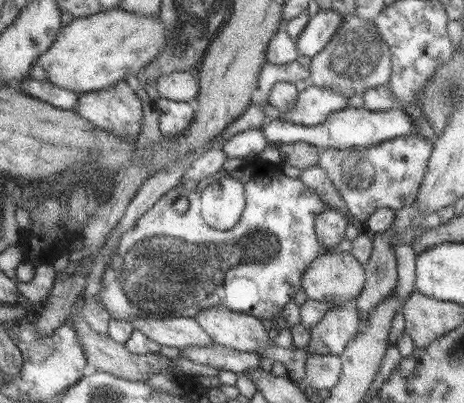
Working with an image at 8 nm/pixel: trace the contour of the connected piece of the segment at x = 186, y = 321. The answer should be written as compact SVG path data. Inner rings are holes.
M182 313L180 317L130 317L129 321L160 347L204 348L216 344L198 324L194 315Z

